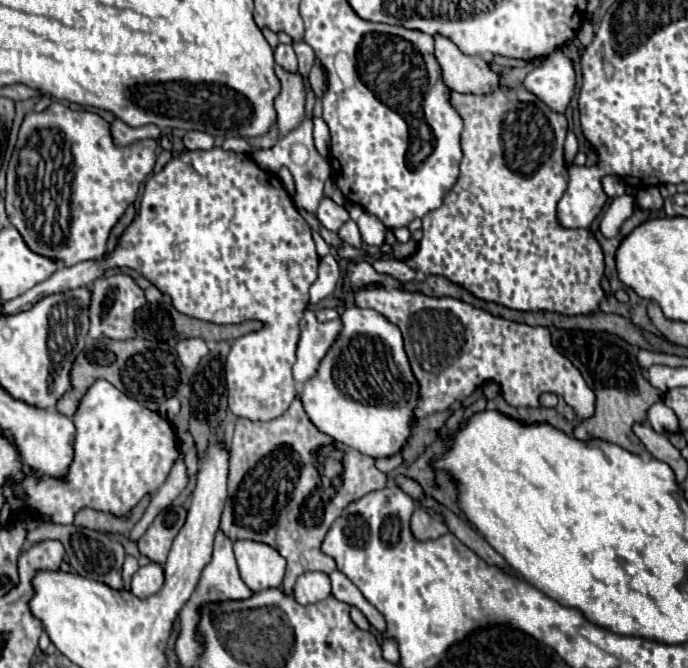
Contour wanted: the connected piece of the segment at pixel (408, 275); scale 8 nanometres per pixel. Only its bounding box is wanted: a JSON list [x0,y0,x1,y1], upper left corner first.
[372,258,416,282]

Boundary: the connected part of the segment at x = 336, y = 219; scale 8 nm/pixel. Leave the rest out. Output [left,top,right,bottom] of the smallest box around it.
[316,198,350,232]

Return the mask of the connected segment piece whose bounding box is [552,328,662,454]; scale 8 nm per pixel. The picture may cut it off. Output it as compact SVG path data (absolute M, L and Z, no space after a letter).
M554 328L552 332L552 342L554 342L554 348L560 354L564 354L580 370L586 384L596 394L596 410L592 418L580 420L574 426L574 436L578 440L588 440L588 436L600 438L600 440L618 444L620 448L632 454L644 454L642 442L632 434L632 424L644 422L648 406L660 400L662 394L654 386L650 386L650 382L644 378L636 362L634 348L626 340L614 334L558 330L558 328Z

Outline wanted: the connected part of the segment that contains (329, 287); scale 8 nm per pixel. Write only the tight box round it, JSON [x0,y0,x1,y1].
[310,254,340,304]

